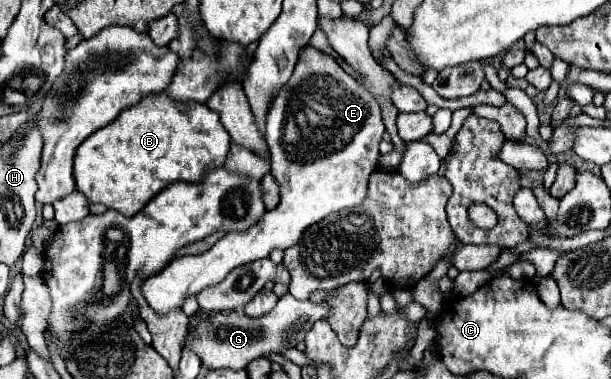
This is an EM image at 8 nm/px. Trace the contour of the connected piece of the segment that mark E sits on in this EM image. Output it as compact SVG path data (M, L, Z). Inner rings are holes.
M305 47L301 49L299 61L295 65L295 71L289 79L289 83L281 89L281 93L273 99L269 115L267 115L267 129L265 139L271 151L271 175L275 177L277 185L281 187L281 201L273 211L267 211L261 219L261 223L251 225L247 231L241 233L227 233L223 239L219 239L209 251L201 255L183 255L175 257L161 273L149 277L143 281L143 297L149 303L153 311L159 315L167 315L171 309L177 309L185 303L187 297L197 295L199 291L219 283L227 273L231 273L235 267L253 263L257 259L269 257L273 249L289 249L297 245L301 235L307 227L321 221L329 213L337 213L341 209L349 209L355 205L361 205L367 195L367 181L369 175L377 169L379 161L379 143L385 133L385 125L381 119L381 109L377 101L369 95L369 91L355 81L351 75L347 75L341 65L313 49ZM313 101L327 107L331 115L313 115Z

